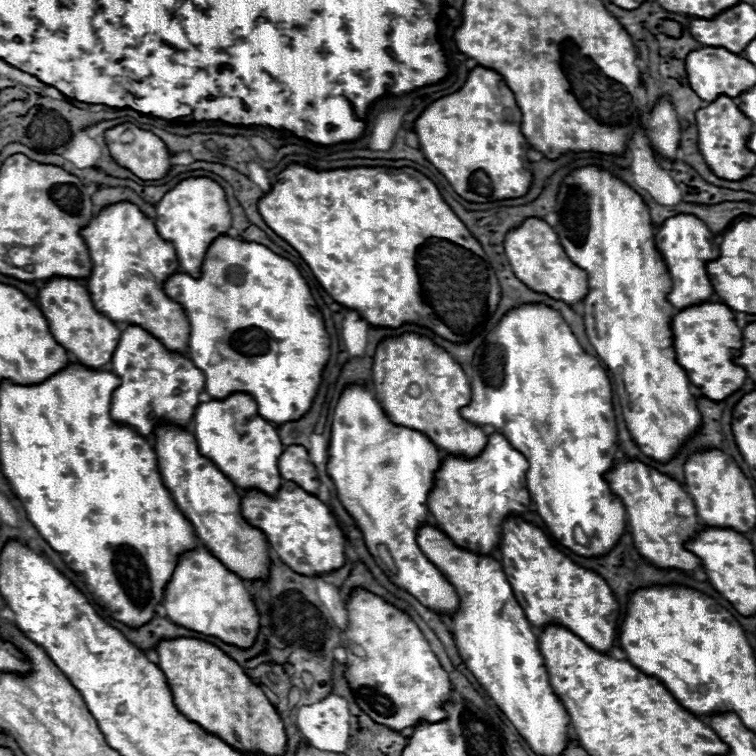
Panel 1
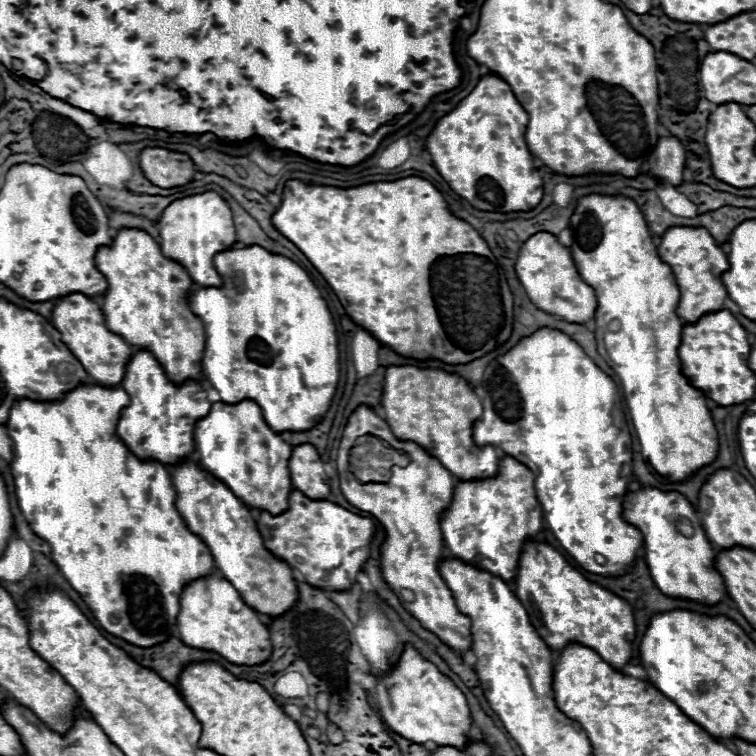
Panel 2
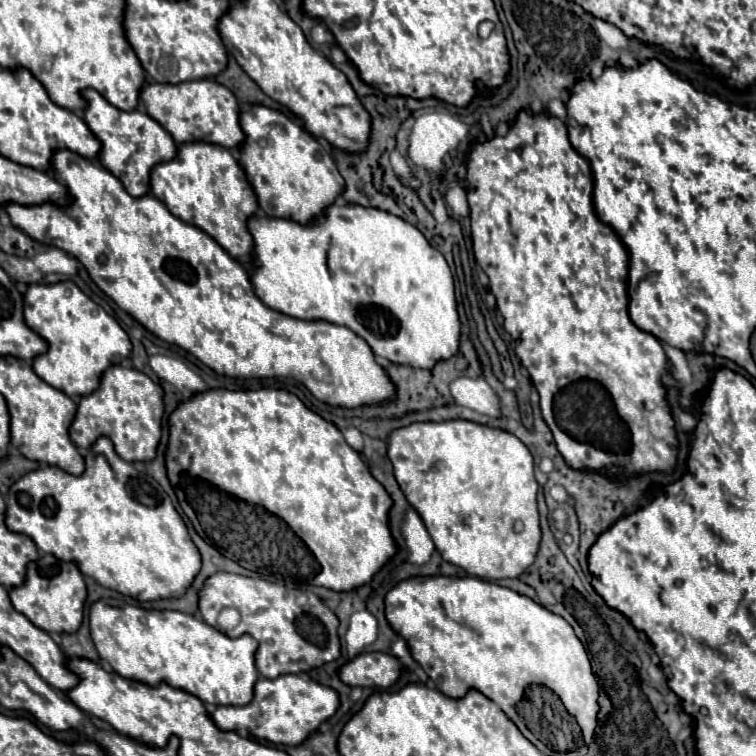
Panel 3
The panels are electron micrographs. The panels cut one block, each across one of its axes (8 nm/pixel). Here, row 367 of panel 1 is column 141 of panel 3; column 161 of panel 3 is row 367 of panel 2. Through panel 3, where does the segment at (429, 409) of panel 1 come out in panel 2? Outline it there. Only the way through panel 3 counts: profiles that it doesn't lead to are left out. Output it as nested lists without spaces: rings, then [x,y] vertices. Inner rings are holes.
[[[412,364],[388,366],[382,388],[382,410],[396,438],[412,440],[426,448],[452,476],[472,480],[496,474],[498,450],[480,448],[472,440],[472,422],[482,416],[482,402],[458,374]]]

